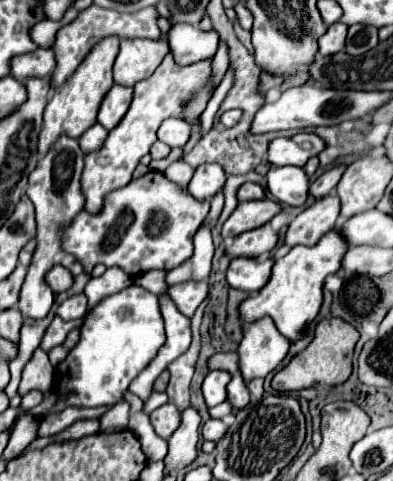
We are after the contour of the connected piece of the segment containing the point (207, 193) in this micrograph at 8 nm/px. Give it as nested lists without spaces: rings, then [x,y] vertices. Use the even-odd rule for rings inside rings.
[[[212,163],[212,165],[202,165],[194,171],[194,177],[188,185],[188,191],[194,199],[200,199],[200,201],[208,201],[212,199],[218,191],[222,191],[226,183],[226,175],[222,171],[220,165]]]

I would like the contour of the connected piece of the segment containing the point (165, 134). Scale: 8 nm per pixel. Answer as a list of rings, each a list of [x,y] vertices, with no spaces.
[[[166,119],[158,129],[158,139],[168,147],[184,147],[190,141],[192,127],[182,119]]]

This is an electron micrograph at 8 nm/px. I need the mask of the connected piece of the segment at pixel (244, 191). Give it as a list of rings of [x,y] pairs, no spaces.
[[[244,183],[238,189],[238,201],[252,201],[252,199],[266,199],[266,189],[260,183]]]

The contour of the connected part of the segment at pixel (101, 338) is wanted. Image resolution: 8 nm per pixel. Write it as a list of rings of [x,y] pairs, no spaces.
[[[130,285],[124,291],[106,297],[102,303],[98,303],[92,309],[88,321],[84,323],[84,327],[80,331],[80,341],[66,355],[66,359],[56,367],[54,391],[58,395],[58,401],[42,417],[50,415],[50,413],[60,413],[66,407],[86,409],[86,407],[116,405],[118,401],[122,401],[122,395],[124,395],[124,391],[128,391],[132,379],[136,379],[136,375],[140,371],[144,371],[144,367],[148,367],[148,363],[154,359],[156,351],[160,351],[162,345],[164,345],[164,319],[160,315],[158,297],[154,293],[146,291],[140,285]]]

